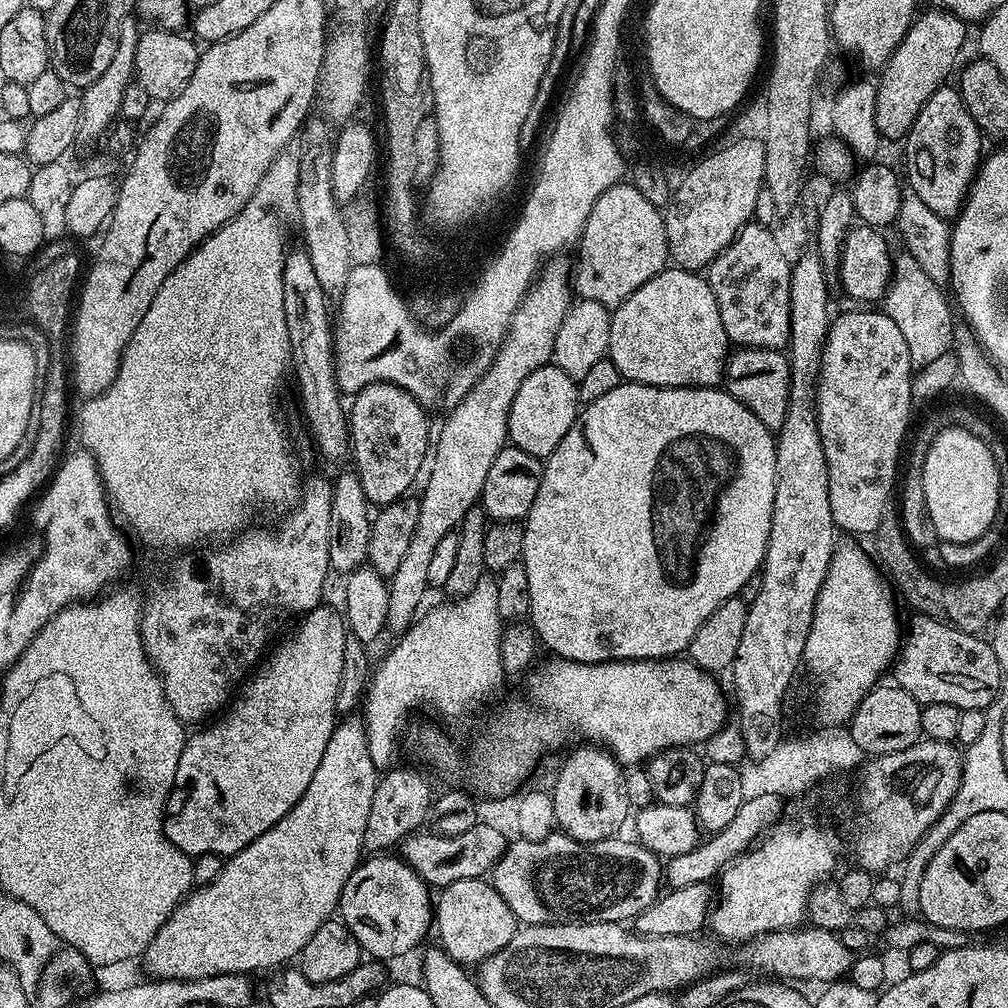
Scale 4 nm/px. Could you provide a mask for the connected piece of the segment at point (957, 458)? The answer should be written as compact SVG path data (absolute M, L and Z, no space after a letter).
M944 426L944 429L935 433L922 466L922 490L926 494L930 522L934 522L934 530L941 541L955 544L974 542L974 538L986 534L986 530L997 523L996 511L1000 508L1000 472L1001 469L991 457L988 444L975 437L968 428Z

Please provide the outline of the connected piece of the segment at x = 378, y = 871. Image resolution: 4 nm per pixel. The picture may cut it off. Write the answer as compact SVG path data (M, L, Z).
M372 854L357 864L342 890L338 909L339 919L354 934L361 949L381 962L419 949L434 924L434 896L429 885L403 858L392 855L396 854Z

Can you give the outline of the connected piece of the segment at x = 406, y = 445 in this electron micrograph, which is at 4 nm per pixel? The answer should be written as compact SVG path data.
M368 382L368 385L352 400L352 412L347 413L350 425L350 456L356 459L354 471L360 477L362 490L366 494L369 505L383 506L392 504L405 495L404 492L412 484L412 479L420 472L420 463L430 452L430 436L428 440L428 420L424 417L425 405L411 396L406 389L396 384Z

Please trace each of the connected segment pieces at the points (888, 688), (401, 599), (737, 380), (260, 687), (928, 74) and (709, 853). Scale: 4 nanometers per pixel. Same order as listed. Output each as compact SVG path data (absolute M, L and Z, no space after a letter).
M884 682L871 688L858 702L850 721L854 741L869 757L894 754L914 746L922 740L921 707L913 696L896 687L895 683Z
M560 258L549 259L543 265L534 287L522 298L508 333L496 351L494 362L480 376L480 381L449 411L452 413L441 426L440 437L437 440L435 437L428 485L418 496L418 524L414 526L414 534L406 546L406 554L402 554L398 570L394 570L388 580L387 627L393 628L396 634L403 633L421 611L424 588L429 587L430 557L434 554L434 546L438 546L446 533L453 531L464 519L465 513L477 505L484 490L486 474L490 474L494 458L506 446L508 415L514 394L518 394L518 386L526 382L531 372L552 360L558 326L562 326L562 318L573 300L569 265L567 268Z
M737 347L729 355L724 365L723 387L762 426L766 426L773 434L779 432L786 420L788 403L791 396L791 366L789 357L779 348L745 348Z
M322 602L317 608L305 612L302 619L297 623L301 624L276 649L273 647L263 657L259 667L247 677L246 683L239 689L235 699L227 705L223 715L216 718L221 718L221 720L213 719L211 723L204 726L209 726L209 728L204 728L201 732L194 733L193 736L191 733L185 739L182 758L178 758L178 774L174 778L172 792L164 806L164 833L170 842L174 842L174 846L178 846L178 850L182 850L186 855L193 858L198 856L219 856L221 858L233 856L235 852L242 850L250 842L254 842L254 838L258 838L270 826L274 826L280 821L296 805L298 798L302 798L302 794L306 794L306 786L310 786L310 778L314 778L314 770L318 770L318 762L322 762L326 742L330 742L330 734L335 730L338 723L335 703L341 681L343 651L346 647L346 638L350 632L346 627L345 617L337 609L336 612L328 605L328 602Z
M931 10L932 12L921 11L912 21L911 28L902 38L902 42L894 50L894 54L888 59L888 63L882 69L880 82L876 87L876 128L885 141L903 141L908 132L914 126L914 118L926 106L930 94L938 90L947 80L948 75L957 67L956 59L960 56L960 47L964 44L964 39L968 36L969 25L961 20L955 12L947 10Z
M774 794L745 799L742 806L738 808L733 821L722 831L707 837L694 850L673 856L667 861L662 872L667 887L673 889L698 885L719 877L725 867L731 864L740 853L747 851L754 841L767 833L781 819L782 804L784 804L783 797Z

